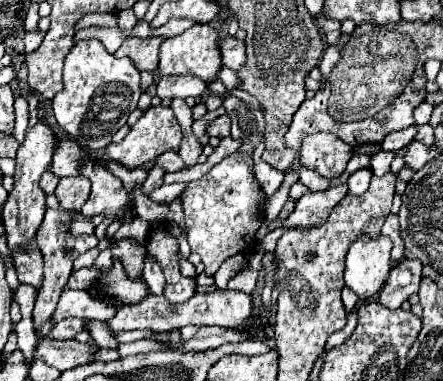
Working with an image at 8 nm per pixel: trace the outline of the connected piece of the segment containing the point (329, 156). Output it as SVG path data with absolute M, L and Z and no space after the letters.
M318 132L302 140L298 160L300 160L300 166L310 168L318 172L322 178L332 180L346 170L346 164L352 158L352 154L354 154L354 148L338 140L338 136L330 132Z

